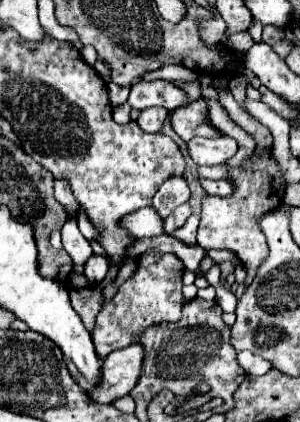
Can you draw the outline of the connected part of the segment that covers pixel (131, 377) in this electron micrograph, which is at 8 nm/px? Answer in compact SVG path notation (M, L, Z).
M136 342L108 354L102 362L100 386L96 386L96 390L88 390L88 396L98 404L112 404L114 400L126 396L140 378L142 356L144 350Z

